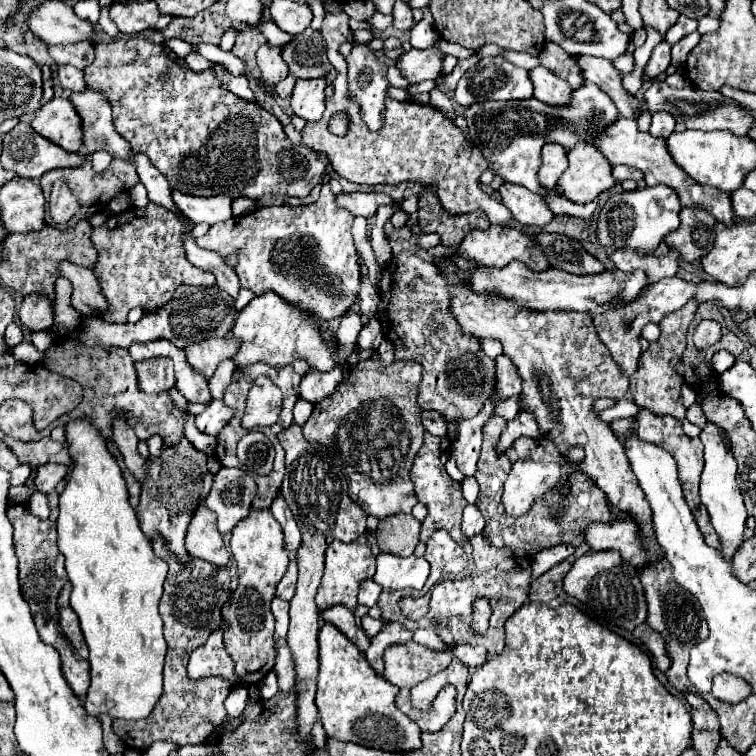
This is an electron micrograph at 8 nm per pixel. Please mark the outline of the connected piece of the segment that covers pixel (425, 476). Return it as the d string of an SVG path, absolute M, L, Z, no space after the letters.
M425 432L423 436L423 446L419 448L417 456L415 456L415 462L413 462L413 468L409 472L409 478L415 486L415 496L417 500L427 506L427 518L421 522L421 542L425 542L435 530L441 530L445 528L451 537L460 543L462 540L464 543L468 542L461 530L461 514L463 514L463 508L467 506L465 498L461 496L461 484L459 482L453 482L447 472L445 472L445 462L451 454L451 440L449 438L437 438L437 436L431 436L429 432Z

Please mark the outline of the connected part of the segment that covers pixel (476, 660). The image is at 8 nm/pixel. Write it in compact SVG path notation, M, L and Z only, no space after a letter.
M467 644L467 648L455 648L453 652L469 668L479 668L487 660L487 650L483 646L471 646L471 644Z

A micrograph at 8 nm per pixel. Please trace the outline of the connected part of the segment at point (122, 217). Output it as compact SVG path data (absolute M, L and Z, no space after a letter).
M149 202L145 208L133 208L129 212L111 216L103 226L93 228L91 242L99 252L99 262L93 272L99 278L101 290L109 302L109 310L99 316L109 322L127 322L127 312L131 308L155 312L173 298L173 290L181 284L215 284L215 276L211 272L195 268L187 260L183 242L192 234L195 224L189 221L190 231L186 230L185 224L173 212Z

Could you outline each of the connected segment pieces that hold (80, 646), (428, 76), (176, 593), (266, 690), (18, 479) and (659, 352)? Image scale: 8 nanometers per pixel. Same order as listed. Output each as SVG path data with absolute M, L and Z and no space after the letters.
M67 584L59 596L59 626L63 630L63 634L71 640L71 644L75 646L75 650L79 652L81 658L89 656L83 632L79 628L79 618L75 614L75 610L69 604L69 594L71 594L71 584Z
M439 48L427 50L409 50L397 62L397 68L409 82L423 82L423 80L437 80L443 72L443 58L445 54Z
M155 540L155 546L161 548L153 550L159 558L165 558L165 562L169 564L169 574L165 578L163 596L159 602L159 614L165 622L165 640L169 644L163 672L165 692L147 718L137 722L113 720L113 730L123 740L123 744L139 752L145 752L157 740L175 742L179 746L203 744L203 740L211 736L213 726L219 726L221 720L227 716L223 702L231 690L227 680L223 680L221 676L209 676L197 682L187 678L187 662L191 652L205 644L211 634L211 628L207 626L221 626L223 622L221 610L231 594L231 576L225 568L215 568L205 560L193 558L191 564L179 564L175 556L167 556L167 548L163 548L161 542L163 540Z
M271 670L269 672L269 676L259 684L259 688L261 688L261 694L263 694L263 698L273 698L275 694L277 694L277 672L275 670Z
M21 464L19 468L15 468L13 472L11 472L11 486L21 486L21 484L27 484L27 480L29 480L29 466L25 466L25 464Z
M689 300L683 310L679 312L671 312L667 314L659 326L661 326L661 336L657 342L653 342L639 358L639 368L637 372L631 376L631 394L633 394L633 400L637 406L641 408L649 408L653 414L659 414L659 416L673 416L677 420L683 420L685 418L685 406L681 402L681 386L685 384L683 380L683 372L685 372L685 366L683 366L683 350L685 350L685 334L687 334L687 328L695 316L695 310L697 310L699 304L695 304L695 300Z

